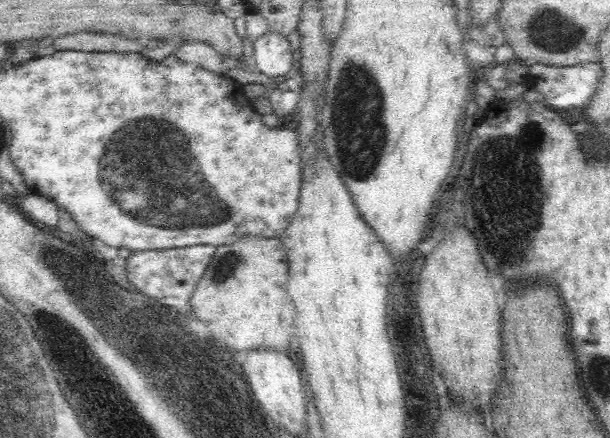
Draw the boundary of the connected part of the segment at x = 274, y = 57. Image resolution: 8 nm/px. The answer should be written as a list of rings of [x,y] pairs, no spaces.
[[[268,31],[254,41],[253,68],[274,78],[284,76],[292,69],[292,51],[287,36]]]

